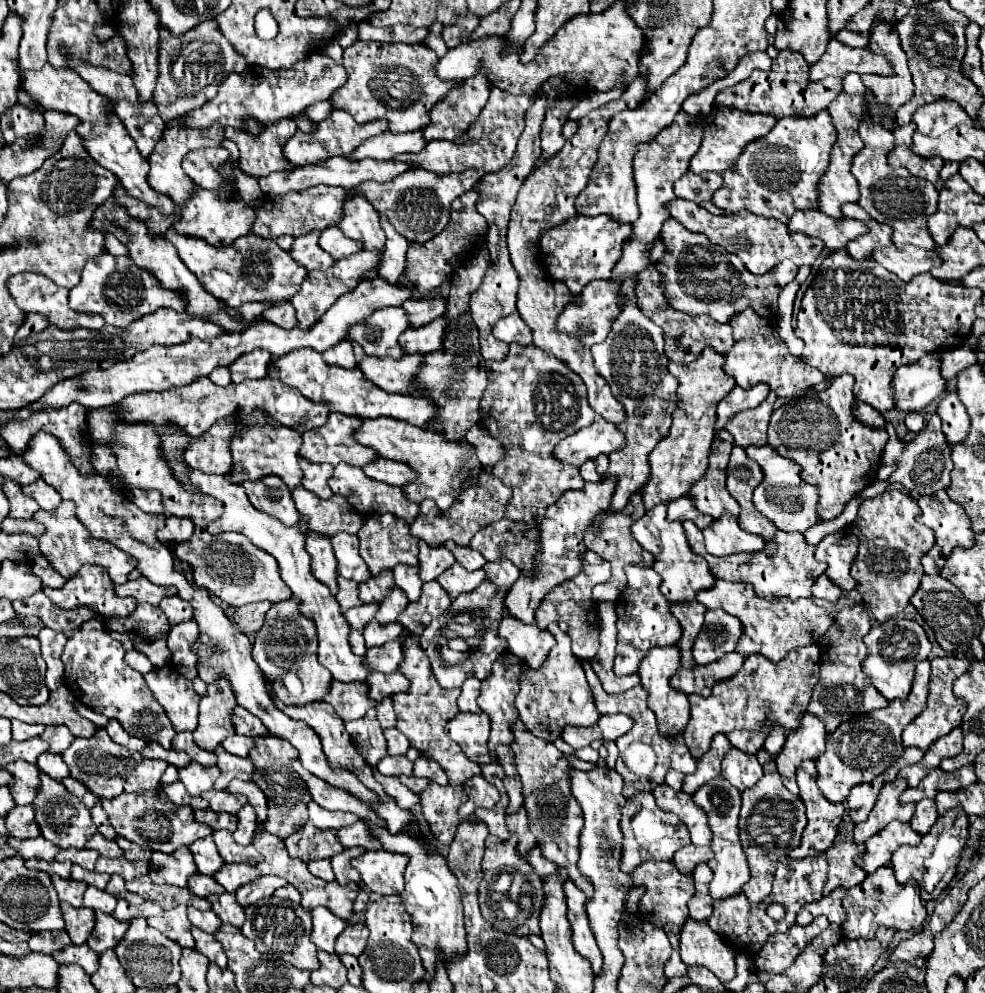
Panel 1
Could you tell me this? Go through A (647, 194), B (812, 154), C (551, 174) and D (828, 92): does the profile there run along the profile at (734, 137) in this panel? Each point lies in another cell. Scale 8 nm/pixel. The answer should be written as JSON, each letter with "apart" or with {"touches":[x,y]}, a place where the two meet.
{"A":{"touches":[699,148]},"B":{"touches":[748,145]},"C":"apart","D":{"touches":[749,112]}}

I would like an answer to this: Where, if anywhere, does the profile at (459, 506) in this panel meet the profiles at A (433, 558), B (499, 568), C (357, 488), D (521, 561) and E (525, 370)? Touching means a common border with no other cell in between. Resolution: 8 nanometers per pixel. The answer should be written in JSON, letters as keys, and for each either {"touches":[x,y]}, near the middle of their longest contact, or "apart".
{"A":{"touches":[429,544]},"B":"apart","C":{"touches":[417,514]},"D":{"touches":[484,527]},"E":{"touches":[508,487]}}

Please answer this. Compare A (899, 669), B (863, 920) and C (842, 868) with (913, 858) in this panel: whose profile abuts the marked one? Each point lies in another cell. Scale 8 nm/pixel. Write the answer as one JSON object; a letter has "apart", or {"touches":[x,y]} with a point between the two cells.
{"A":"apart","B":{"touches":[906,882]},"C":"apart"}

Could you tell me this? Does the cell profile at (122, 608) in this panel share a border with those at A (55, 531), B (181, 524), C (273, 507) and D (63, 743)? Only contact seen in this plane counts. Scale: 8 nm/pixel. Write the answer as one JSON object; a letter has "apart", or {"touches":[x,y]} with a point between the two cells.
{"A":{"touches":[95,564]},"B":"apart","C":"apart","D":"apart"}

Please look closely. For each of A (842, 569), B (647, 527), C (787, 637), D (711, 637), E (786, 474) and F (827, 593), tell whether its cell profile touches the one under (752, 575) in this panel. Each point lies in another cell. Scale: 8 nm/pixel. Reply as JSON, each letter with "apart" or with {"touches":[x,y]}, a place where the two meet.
{"A":{"touches":[814,555]},"B":{"touches":[694,552]},"C":{"touches":[757,594]},"D":"apart","E":{"touches":[790,532]},"F":{"touches":[811,588]}}

